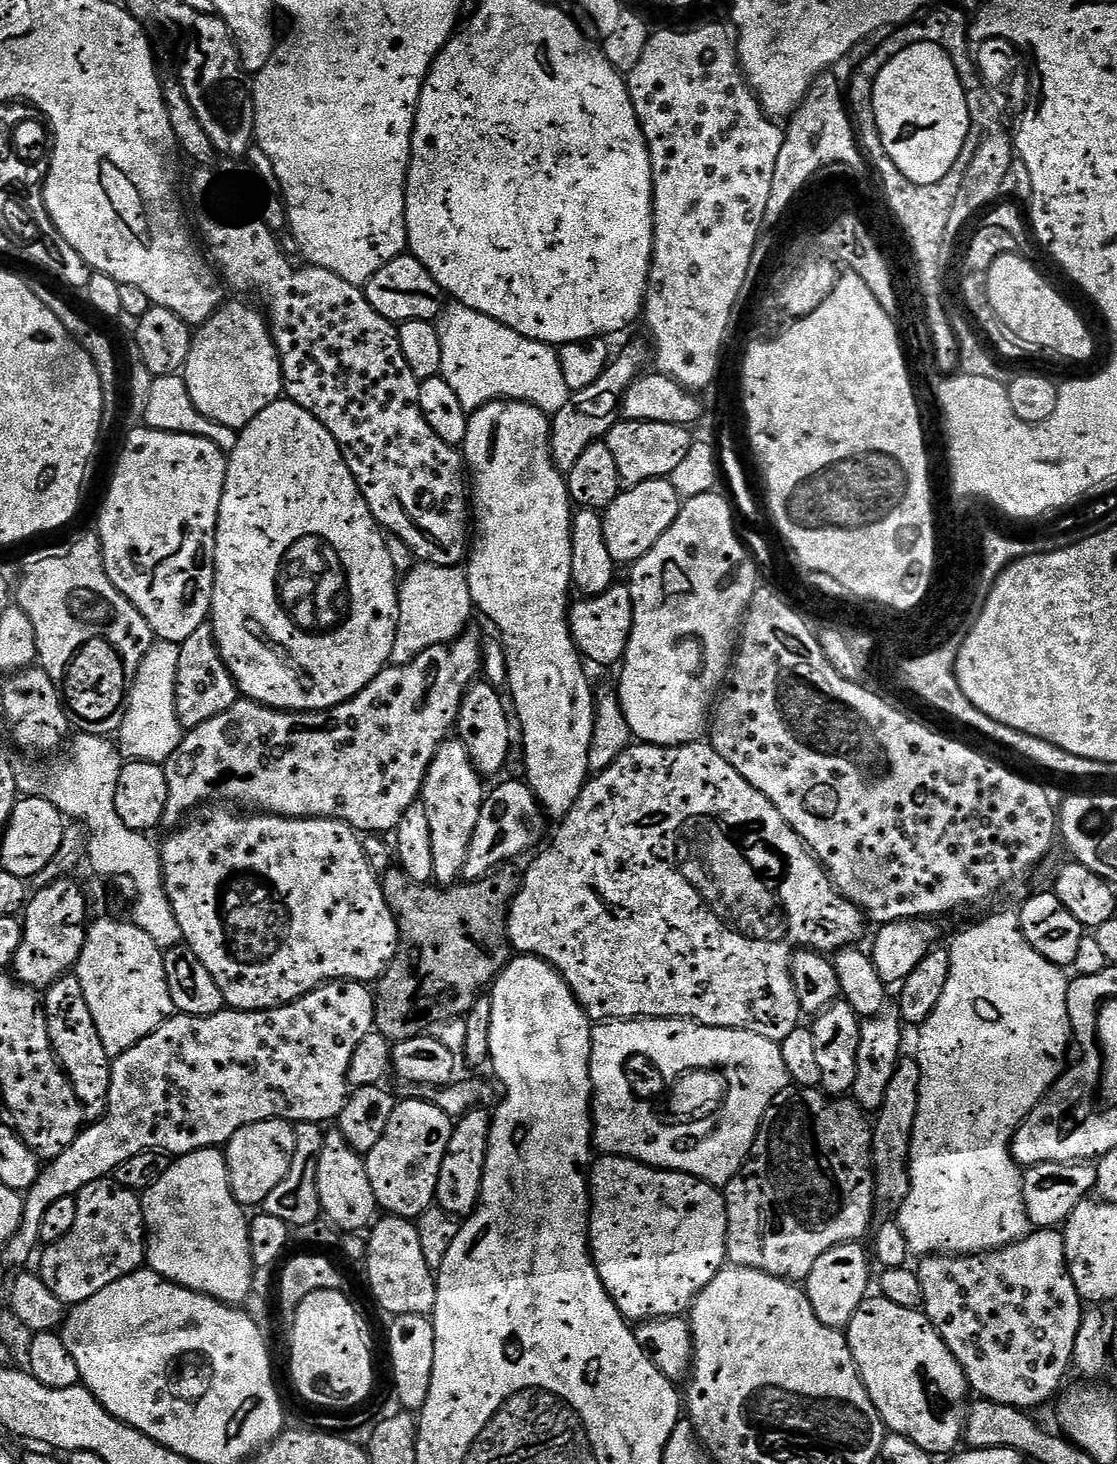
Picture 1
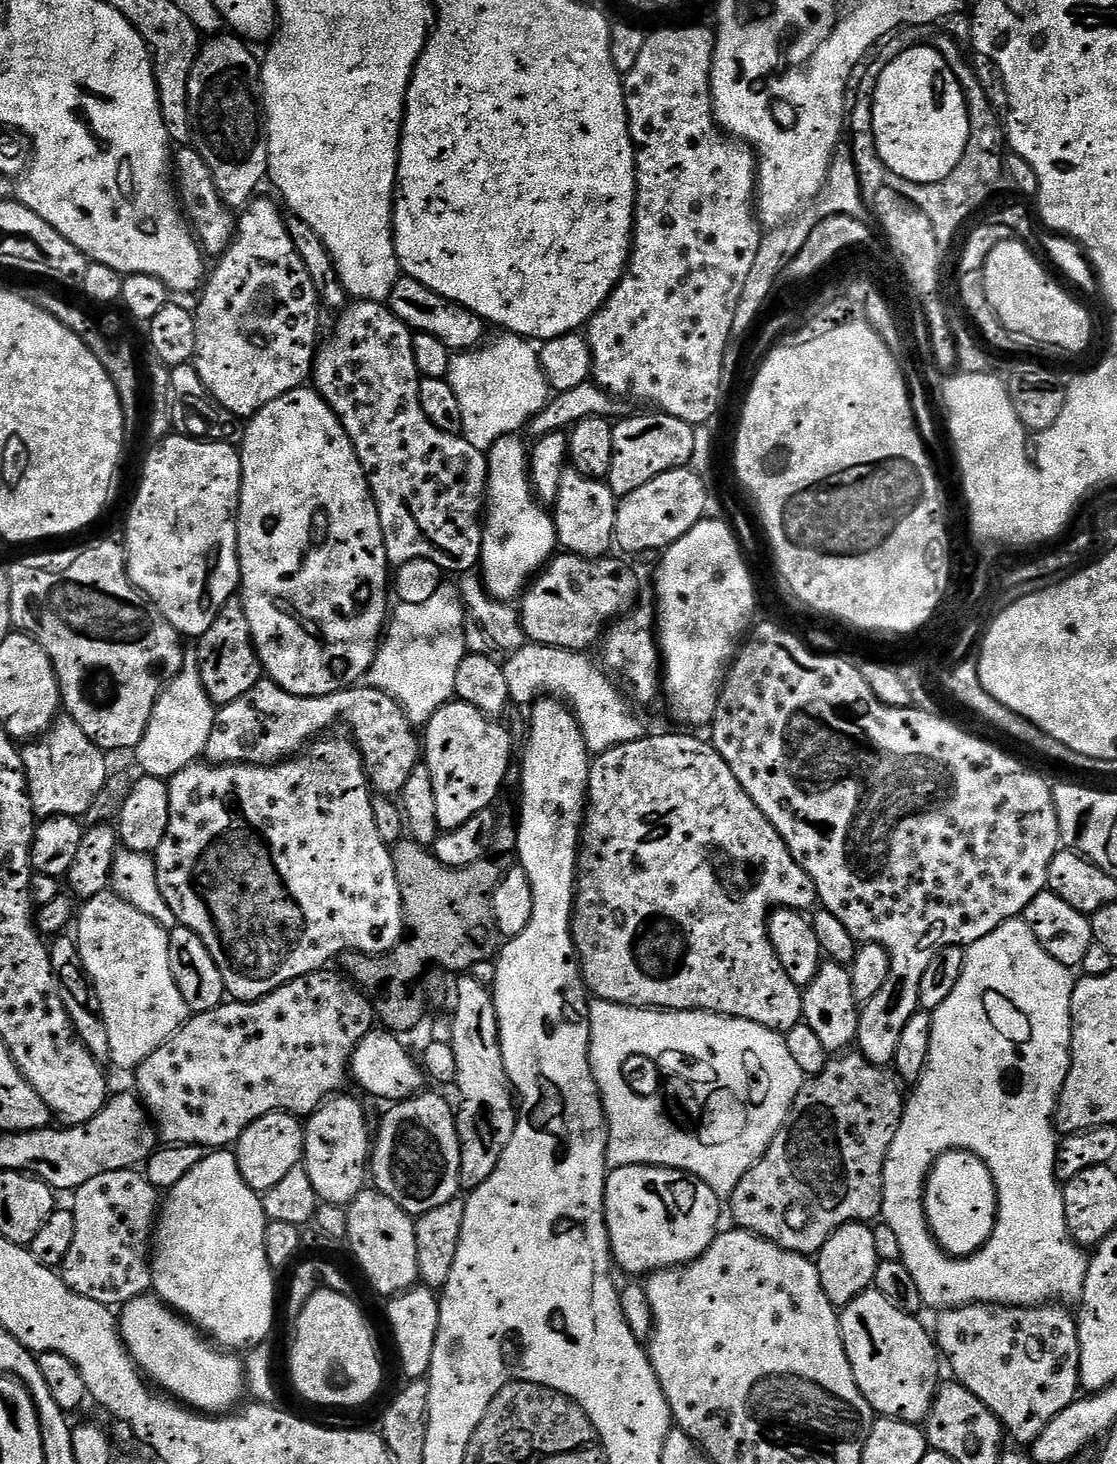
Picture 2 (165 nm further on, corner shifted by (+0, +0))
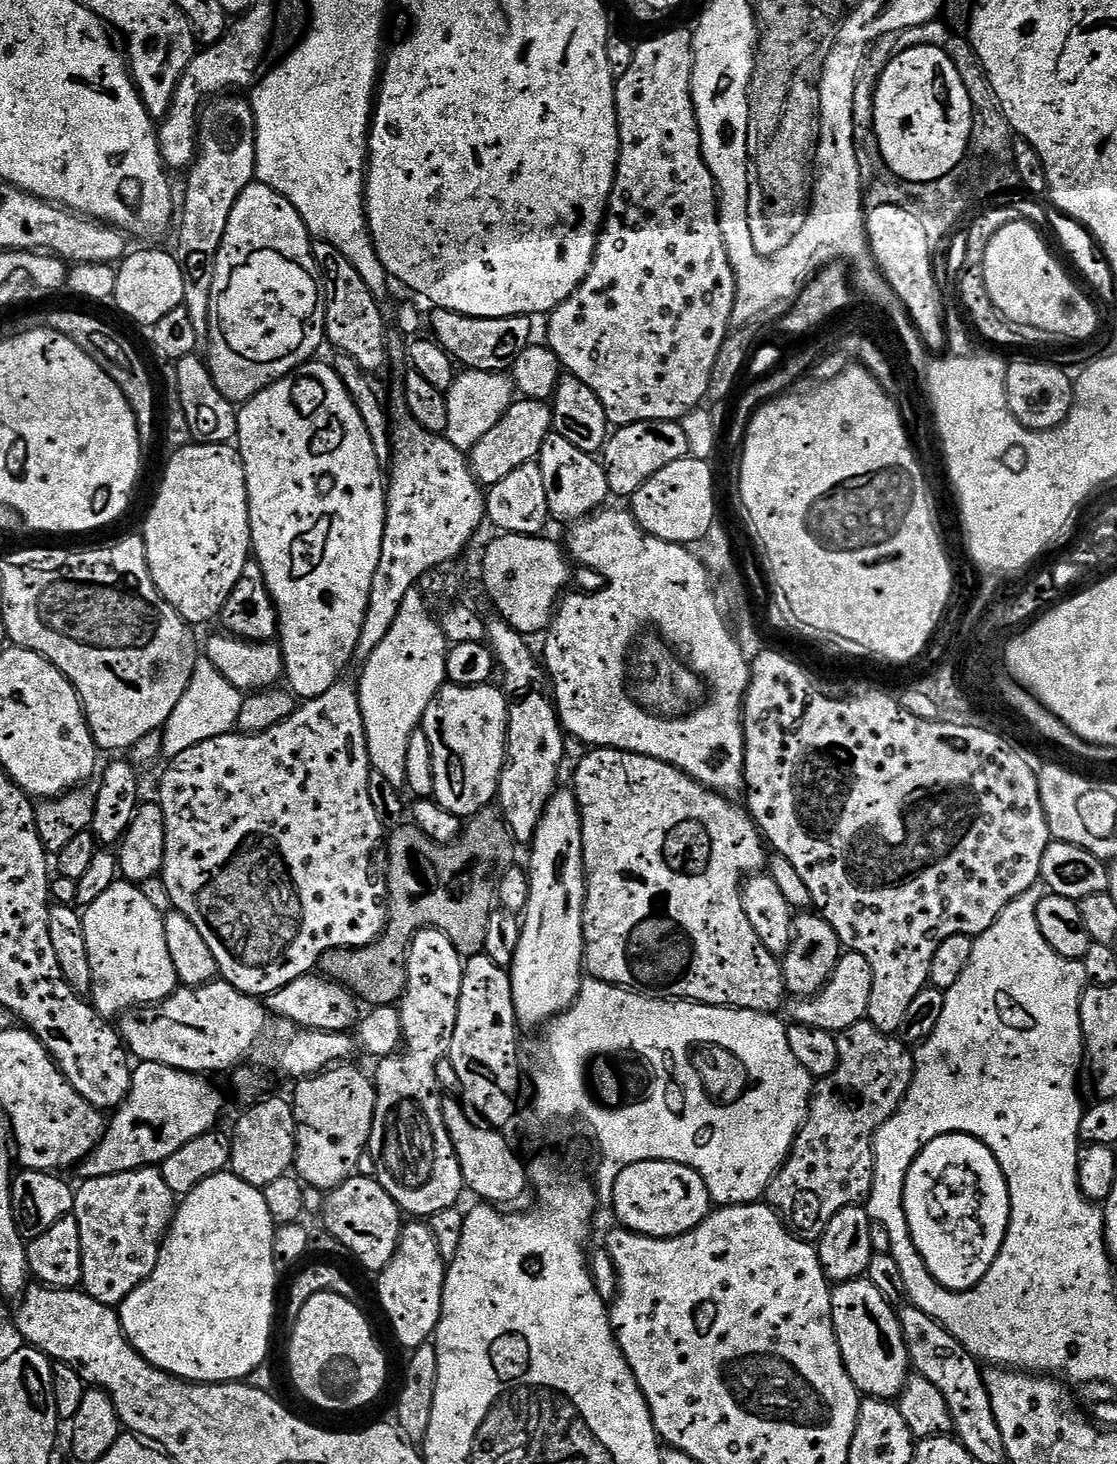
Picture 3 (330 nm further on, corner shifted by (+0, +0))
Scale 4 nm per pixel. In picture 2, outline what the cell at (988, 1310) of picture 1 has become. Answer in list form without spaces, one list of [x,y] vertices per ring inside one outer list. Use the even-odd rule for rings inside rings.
[[[1060,1302],[1037,1304],[1035,1308],[1010,1308],[1007,1304],[967,1304],[965,1308],[944,1310],[937,1315],[940,1317],[936,1320],[936,1328],[934,1327],[934,1339],[939,1351],[946,1357],[947,1367],[948,1364],[952,1367],[951,1375],[959,1380],[962,1386],[966,1386],[966,1390],[970,1390],[970,1394],[977,1396],[999,1418],[1000,1423],[1004,1425],[1005,1433],[1011,1439],[1013,1436],[1018,1443],[1024,1444],[1020,1446],[1031,1445],[1032,1441],[1038,1438],[1038,1434],[1042,1434],[1042,1430],[1048,1425],[1050,1418],[1054,1418],[1054,1414],[1062,1414],[1062,1410],[1066,1410],[1066,1406],[1070,1406],[1073,1400],[1077,1399],[1080,1388],[1080,1371],[1078,1370],[1080,1343],[1076,1333],[1077,1317],[1073,1313],[1071,1316],[1067,1311],[1071,1312]]]

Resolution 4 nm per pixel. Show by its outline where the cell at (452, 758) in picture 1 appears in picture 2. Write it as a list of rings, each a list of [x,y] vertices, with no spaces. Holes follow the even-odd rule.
[[[449,702],[431,716],[423,729],[422,760],[428,765],[430,778],[434,778],[438,826],[443,831],[470,822],[474,814],[492,808],[496,795],[501,795],[503,778],[514,764],[514,758],[512,736],[500,723],[474,706]]]

